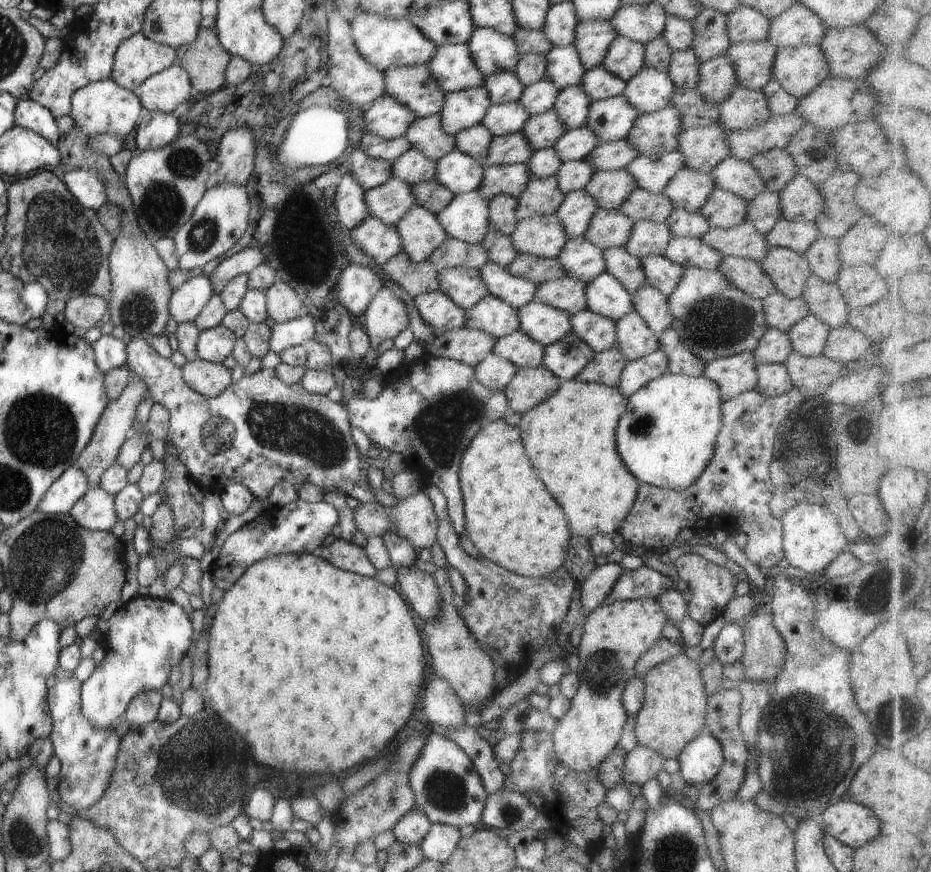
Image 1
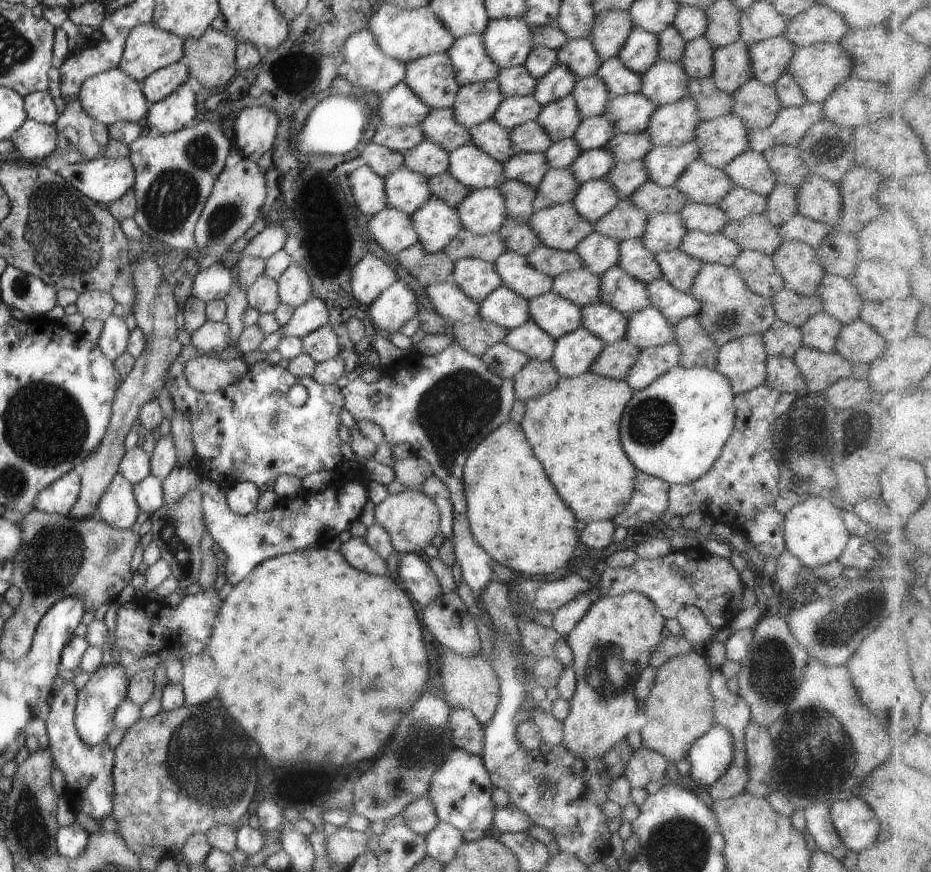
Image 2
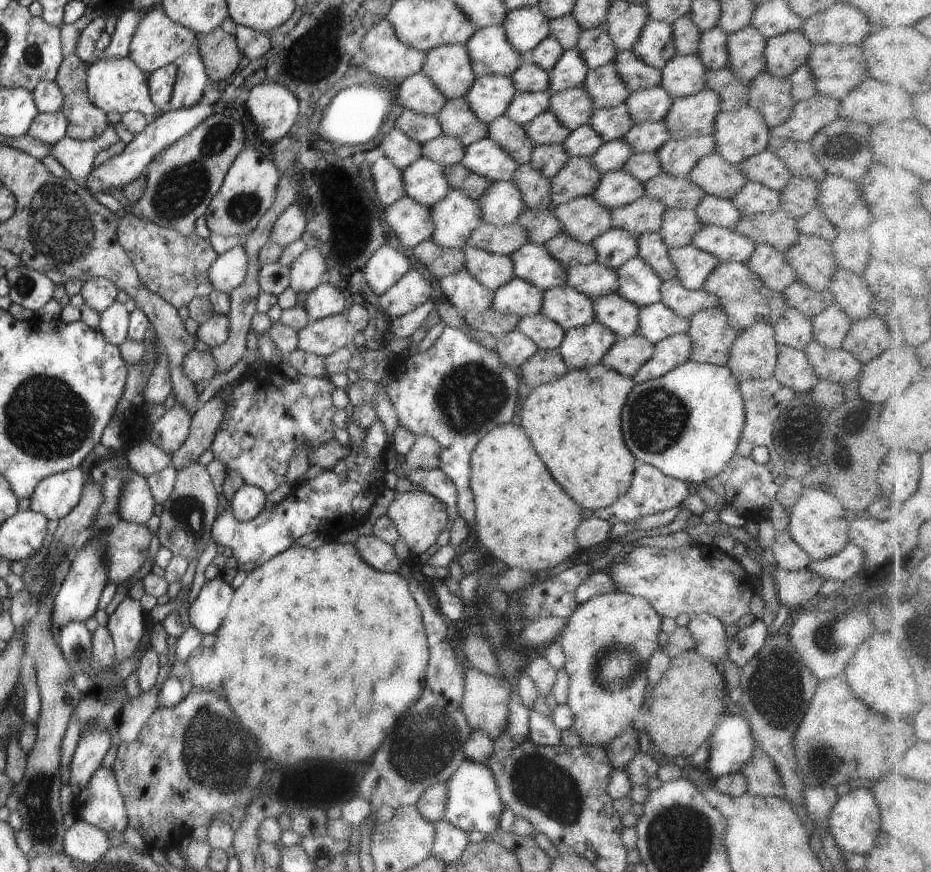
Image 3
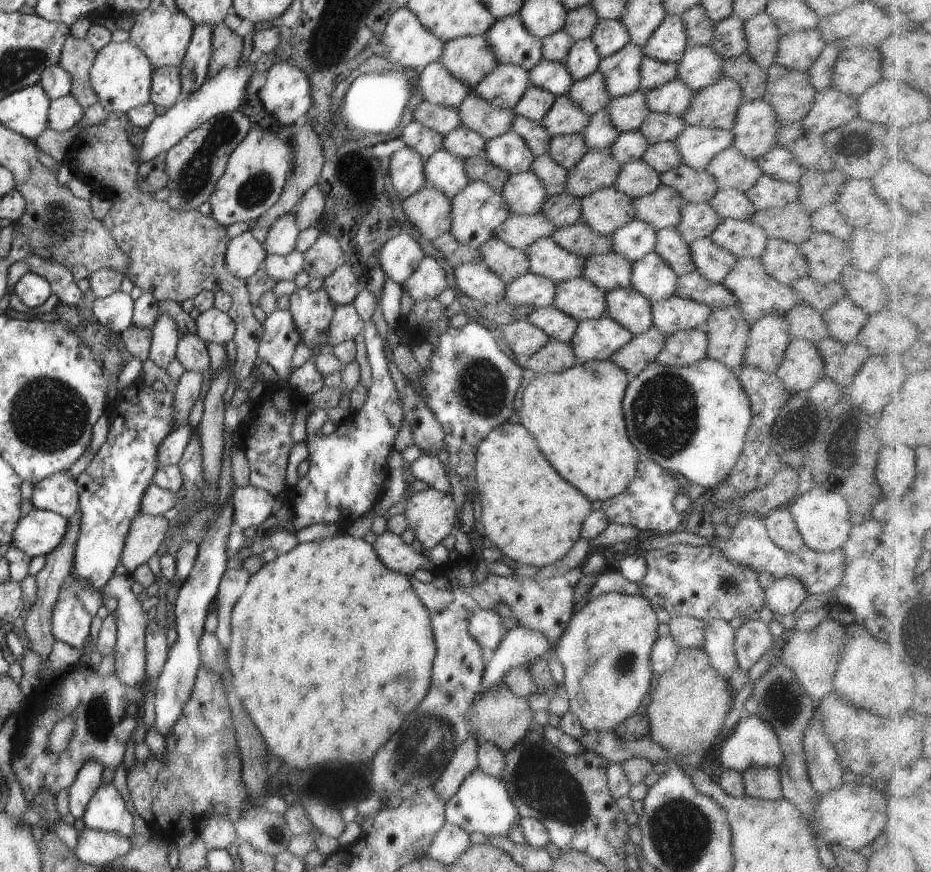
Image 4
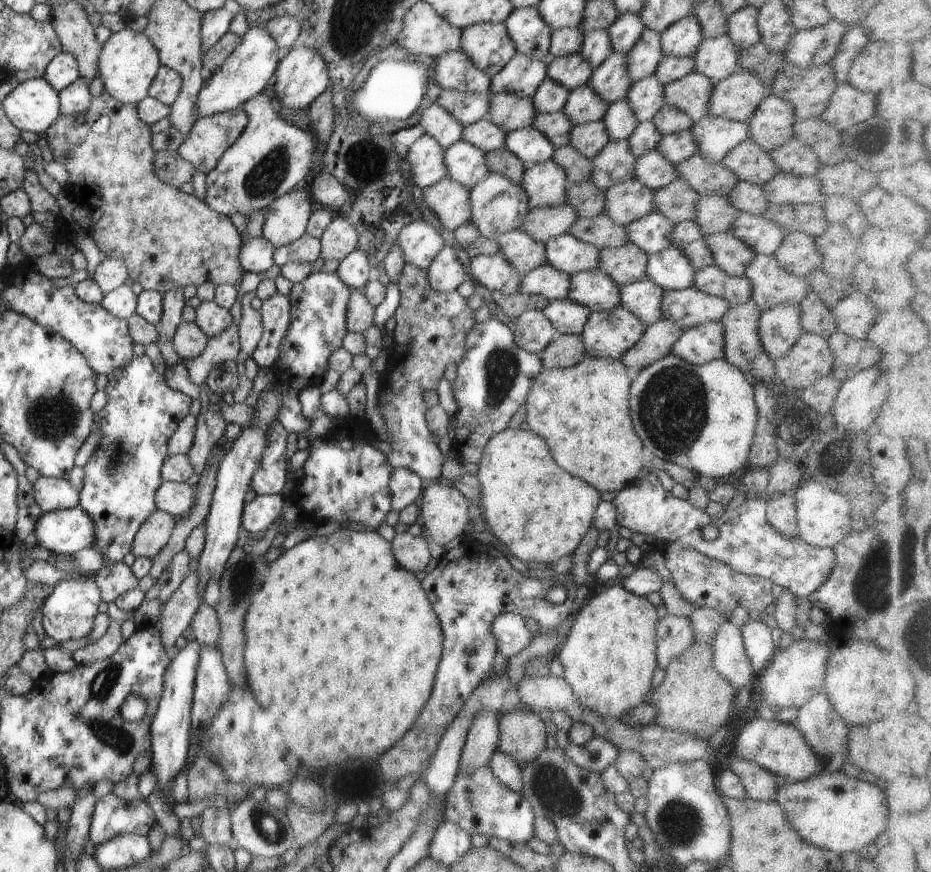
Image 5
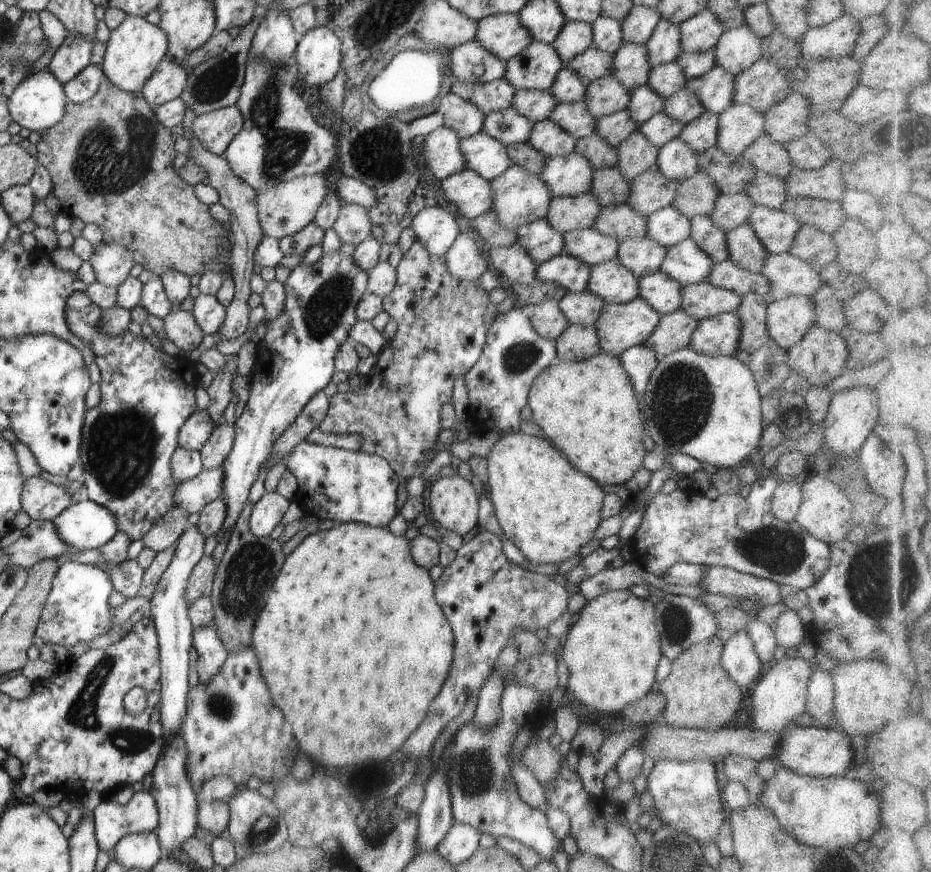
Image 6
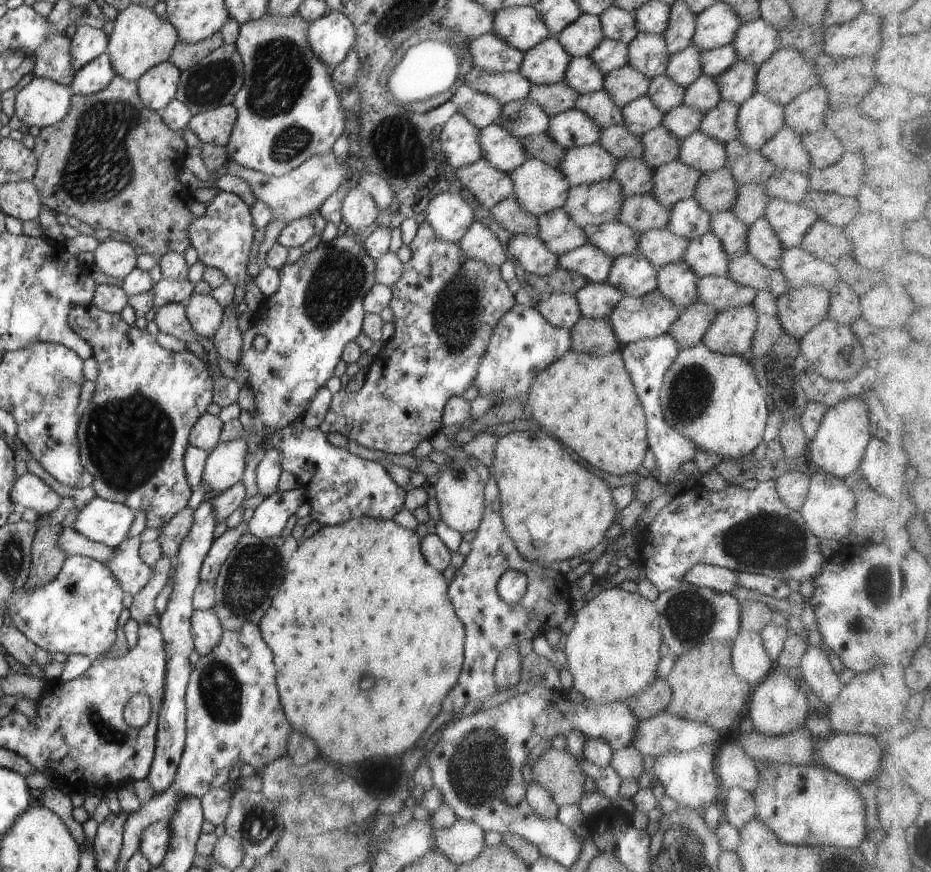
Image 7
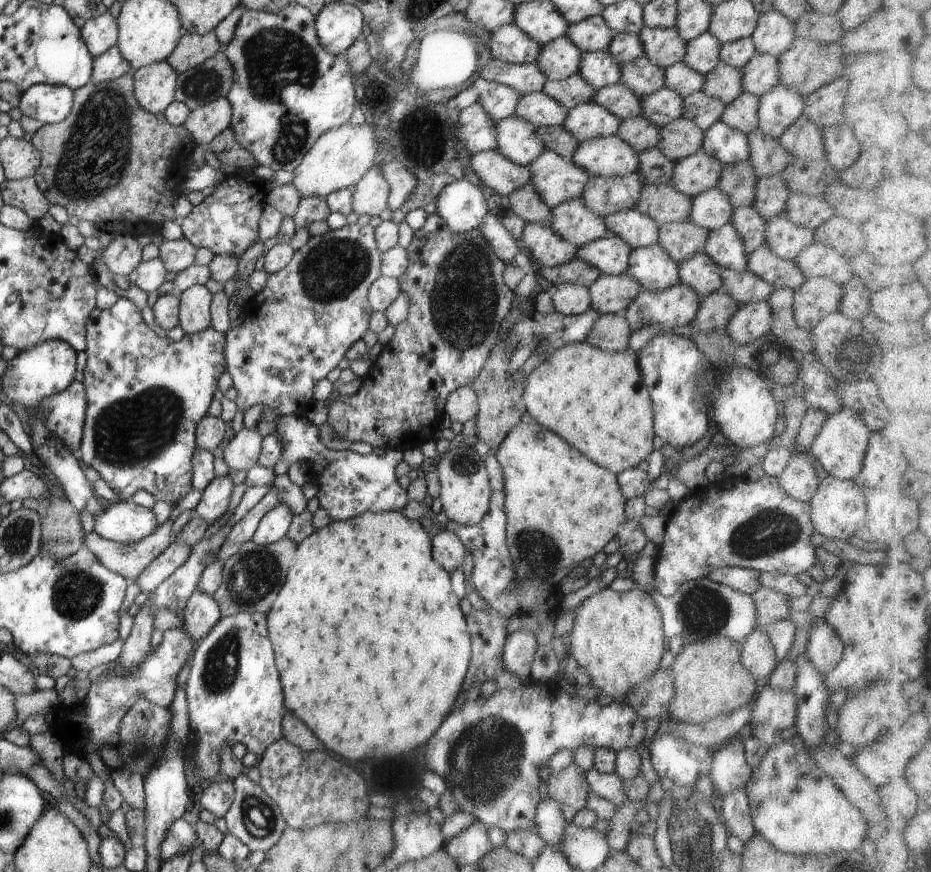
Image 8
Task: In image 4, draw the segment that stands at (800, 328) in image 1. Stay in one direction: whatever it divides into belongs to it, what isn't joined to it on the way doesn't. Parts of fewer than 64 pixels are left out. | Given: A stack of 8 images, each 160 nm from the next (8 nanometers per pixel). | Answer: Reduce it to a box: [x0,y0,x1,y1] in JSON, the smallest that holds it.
[822,297,866,343]

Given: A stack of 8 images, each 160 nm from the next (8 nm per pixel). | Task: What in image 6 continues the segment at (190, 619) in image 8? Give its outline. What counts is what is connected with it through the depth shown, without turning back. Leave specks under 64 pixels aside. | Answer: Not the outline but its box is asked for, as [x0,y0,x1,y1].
[193,626,228,682]

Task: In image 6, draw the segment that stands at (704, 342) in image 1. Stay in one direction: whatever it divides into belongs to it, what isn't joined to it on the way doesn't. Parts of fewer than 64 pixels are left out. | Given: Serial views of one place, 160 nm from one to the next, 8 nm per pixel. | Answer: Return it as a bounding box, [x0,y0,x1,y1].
[759,253,824,303]

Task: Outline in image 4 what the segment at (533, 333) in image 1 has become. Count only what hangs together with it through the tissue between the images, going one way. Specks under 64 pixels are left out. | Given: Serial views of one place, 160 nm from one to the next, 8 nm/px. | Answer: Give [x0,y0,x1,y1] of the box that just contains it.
[553,277,605,322]

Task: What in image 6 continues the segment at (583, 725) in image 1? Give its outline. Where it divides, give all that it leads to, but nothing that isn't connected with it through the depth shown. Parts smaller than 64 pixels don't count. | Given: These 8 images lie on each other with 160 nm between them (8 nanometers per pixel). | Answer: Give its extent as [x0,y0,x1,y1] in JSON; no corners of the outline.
[560,590,662,715]

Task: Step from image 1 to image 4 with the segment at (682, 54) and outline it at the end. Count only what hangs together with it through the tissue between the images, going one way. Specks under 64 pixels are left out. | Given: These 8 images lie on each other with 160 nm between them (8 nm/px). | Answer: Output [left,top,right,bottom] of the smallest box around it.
[711,14,747,59]

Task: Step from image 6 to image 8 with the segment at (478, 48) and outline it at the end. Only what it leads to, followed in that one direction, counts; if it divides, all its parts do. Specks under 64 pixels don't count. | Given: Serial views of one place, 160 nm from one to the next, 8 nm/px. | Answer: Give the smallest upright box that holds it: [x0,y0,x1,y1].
[491,23,541,64]

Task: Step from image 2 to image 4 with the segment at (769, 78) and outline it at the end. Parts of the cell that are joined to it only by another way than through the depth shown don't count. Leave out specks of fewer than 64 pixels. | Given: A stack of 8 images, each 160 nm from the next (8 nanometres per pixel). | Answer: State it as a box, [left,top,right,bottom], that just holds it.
[773,29,825,73]

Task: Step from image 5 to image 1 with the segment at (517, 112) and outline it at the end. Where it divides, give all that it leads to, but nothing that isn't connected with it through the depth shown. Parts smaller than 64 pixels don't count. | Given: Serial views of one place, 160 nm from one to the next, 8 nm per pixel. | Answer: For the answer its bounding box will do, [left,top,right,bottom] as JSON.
[404,114,455,162]

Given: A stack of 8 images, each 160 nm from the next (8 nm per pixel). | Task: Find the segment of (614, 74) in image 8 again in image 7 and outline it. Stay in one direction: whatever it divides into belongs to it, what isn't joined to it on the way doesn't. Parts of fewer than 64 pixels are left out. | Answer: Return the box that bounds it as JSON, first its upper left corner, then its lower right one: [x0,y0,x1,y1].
[564,57,604,95]

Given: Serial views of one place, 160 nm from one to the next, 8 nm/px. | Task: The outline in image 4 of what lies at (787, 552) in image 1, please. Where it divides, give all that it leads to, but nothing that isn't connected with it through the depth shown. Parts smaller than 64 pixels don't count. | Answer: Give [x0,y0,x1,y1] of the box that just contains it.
[786,487,854,553]

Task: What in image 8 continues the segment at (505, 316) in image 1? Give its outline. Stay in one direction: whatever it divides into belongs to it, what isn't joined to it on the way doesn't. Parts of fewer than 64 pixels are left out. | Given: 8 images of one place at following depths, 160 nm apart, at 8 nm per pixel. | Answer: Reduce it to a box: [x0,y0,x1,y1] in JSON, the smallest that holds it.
[575,234,632,275]

